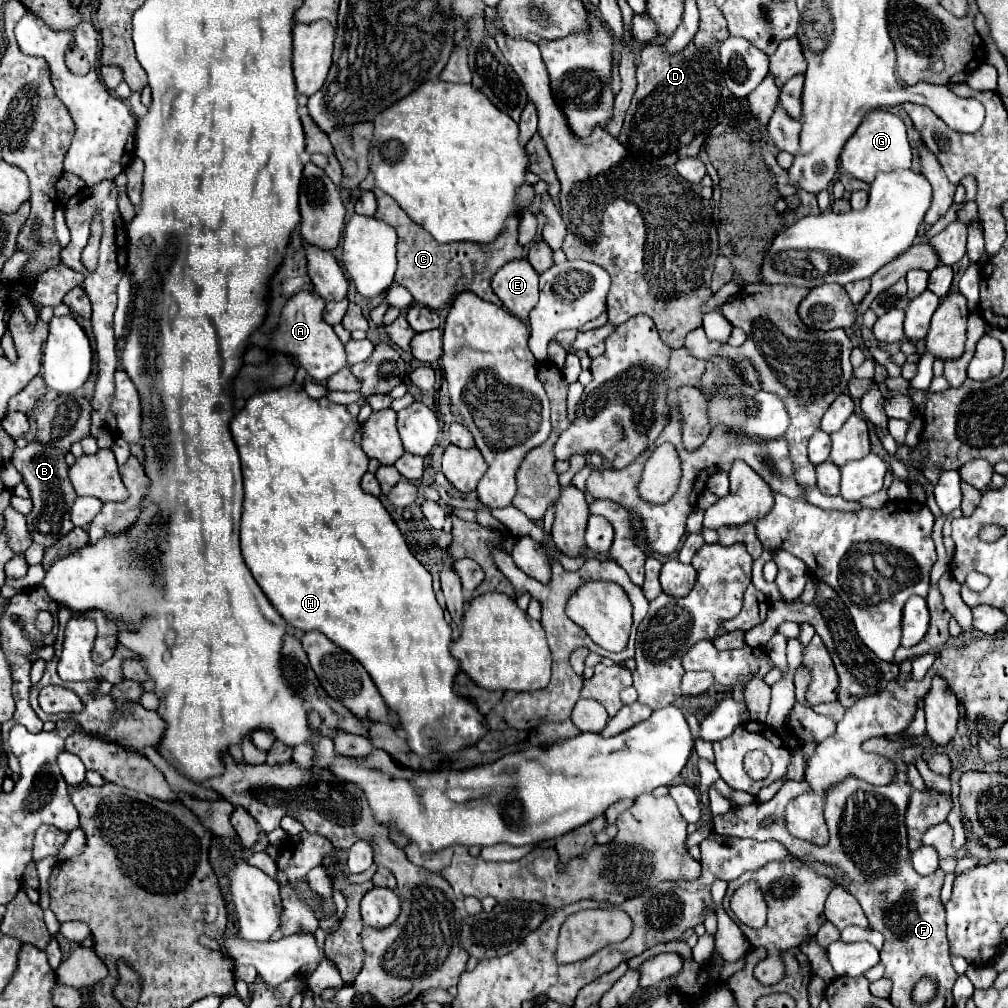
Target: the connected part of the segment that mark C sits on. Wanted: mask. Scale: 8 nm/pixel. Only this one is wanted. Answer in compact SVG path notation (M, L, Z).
M374 188L372 192L378 200L378 212L374 218L390 224L398 232L396 282L400 282L404 288L408 288L408 292L414 296L416 304L428 306L430 310L440 310L442 306L448 306L456 294L468 290L468 292L474 292L476 296L484 298L486 302L502 306L500 298L490 288L490 280L500 266L504 266L506 262L512 262L512 260L520 260L524 254L522 246L518 244L518 218L516 216L508 218L504 232L490 246L474 244L474 242L438 244L428 232L424 232L424 228L420 228L416 222L412 222L404 214L404 210L386 192L380 192L378 188Z

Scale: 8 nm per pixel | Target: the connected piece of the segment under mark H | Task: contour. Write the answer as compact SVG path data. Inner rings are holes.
M288 384L282 388L274 388L274 390L264 390L254 394L242 412L238 412L234 416L234 420L230 422L230 432L232 438L236 442L241 461L241 469L243 475L243 509L240 523L240 546L243 559L246 566L250 568L254 580L260 586L262 580L262 592L268 596L268 600L272 602L272 606L278 610L278 614L286 620L288 626L294 626L298 630L320 630L328 640L332 640L334 644L338 644L340 648L348 650L354 658L358 658L362 662L362 666L368 670L368 674L372 676L374 684L378 686L382 698L386 700L386 704L396 710L400 724L406 732L406 740L408 746L420 754L426 756L434 750L438 752L458 752L466 746L470 746L472 742L476 742L478 738L482 738L488 730L486 726L486 718L478 712L478 708L468 702L466 698L456 696L456 692L452 690L452 678L456 676L458 662L450 656L450 636L452 636L452 628L446 624L444 620L444 612L440 608L440 604L436 602L434 590L432 590L432 576L430 572L412 556L412 552L406 546L404 536L400 534L398 526L394 524L392 516L388 514L388 510L384 508L384 504L366 494L360 488L360 480L366 474L368 468L368 456L362 452L360 446L354 444L354 432L358 428L358 420L352 418L352 414L348 412L346 406L340 404L332 404L328 398L322 400L312 400L306 390L302 390L298 384Z

